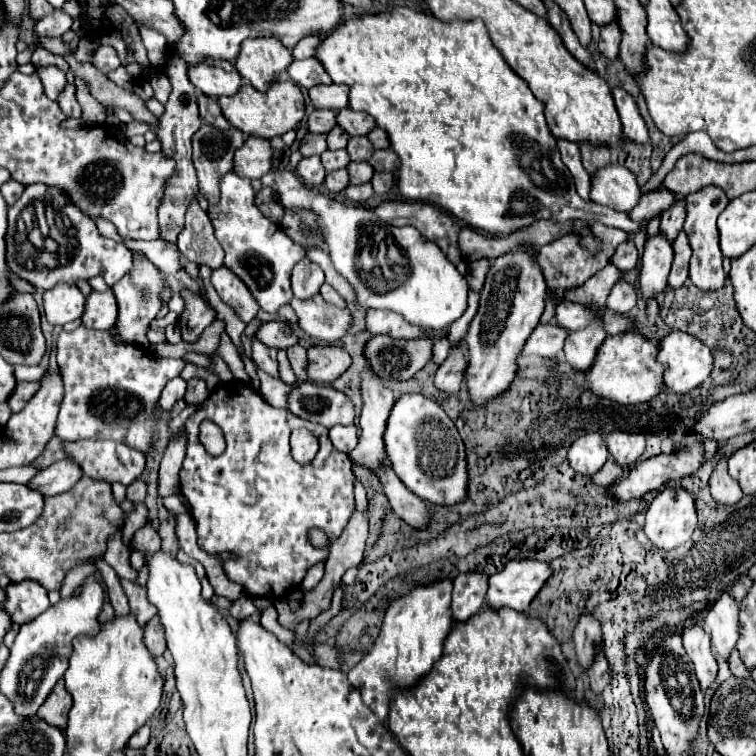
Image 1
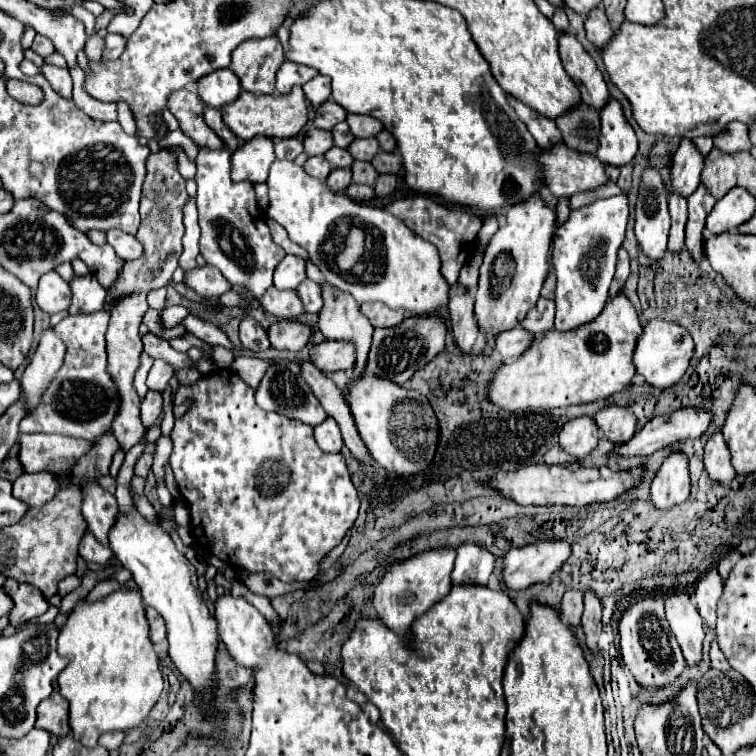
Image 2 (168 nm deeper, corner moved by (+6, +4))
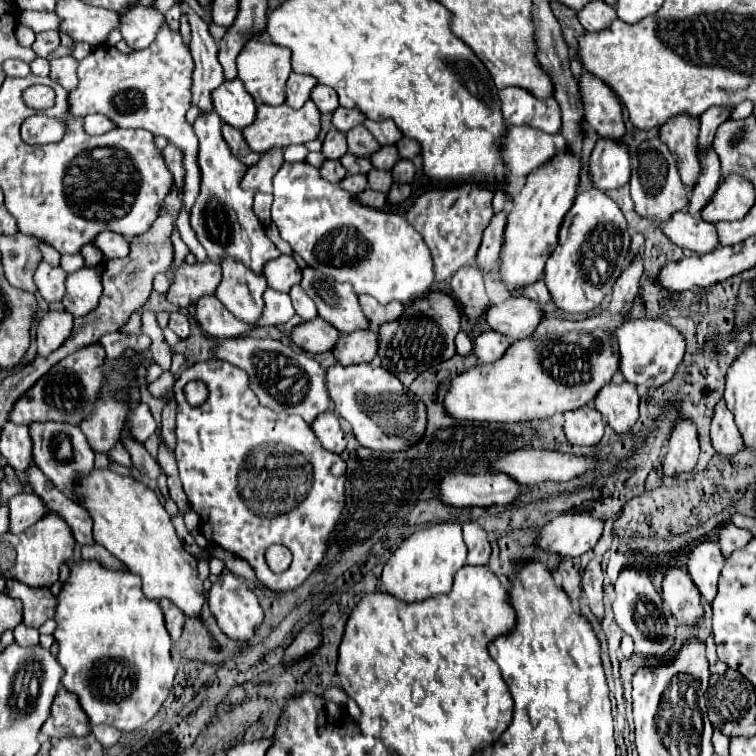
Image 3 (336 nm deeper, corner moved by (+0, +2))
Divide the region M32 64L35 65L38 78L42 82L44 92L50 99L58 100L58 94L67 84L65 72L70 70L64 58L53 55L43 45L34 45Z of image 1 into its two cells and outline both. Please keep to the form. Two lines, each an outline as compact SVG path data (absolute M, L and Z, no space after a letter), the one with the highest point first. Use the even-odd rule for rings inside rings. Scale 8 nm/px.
M34 45L34 52L32 53L32 64L35 66L45 66L48 64L56 64L62 72L70 70L68 62L64 58L53 55L52 52L47 51L43 45Z
M56 64L35 66L38 78L42 82L44 92L50 99L58 100L58 94L67 84L65 72L62 72Z

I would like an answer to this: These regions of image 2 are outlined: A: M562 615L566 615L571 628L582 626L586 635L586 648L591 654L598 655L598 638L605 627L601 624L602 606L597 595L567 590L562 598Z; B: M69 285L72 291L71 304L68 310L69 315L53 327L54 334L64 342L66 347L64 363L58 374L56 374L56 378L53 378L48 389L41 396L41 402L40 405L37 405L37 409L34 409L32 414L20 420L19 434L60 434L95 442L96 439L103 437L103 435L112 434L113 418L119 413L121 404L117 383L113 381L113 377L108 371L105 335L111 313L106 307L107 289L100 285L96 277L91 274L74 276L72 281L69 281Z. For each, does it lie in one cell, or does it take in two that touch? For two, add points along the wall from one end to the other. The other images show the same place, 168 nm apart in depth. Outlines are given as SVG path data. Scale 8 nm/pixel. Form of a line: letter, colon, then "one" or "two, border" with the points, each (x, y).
A: two, border (584, 594), (583, 612), (580, 617), (581, 624)
B: two, border (106, 307), (90, 313), (69, 314)

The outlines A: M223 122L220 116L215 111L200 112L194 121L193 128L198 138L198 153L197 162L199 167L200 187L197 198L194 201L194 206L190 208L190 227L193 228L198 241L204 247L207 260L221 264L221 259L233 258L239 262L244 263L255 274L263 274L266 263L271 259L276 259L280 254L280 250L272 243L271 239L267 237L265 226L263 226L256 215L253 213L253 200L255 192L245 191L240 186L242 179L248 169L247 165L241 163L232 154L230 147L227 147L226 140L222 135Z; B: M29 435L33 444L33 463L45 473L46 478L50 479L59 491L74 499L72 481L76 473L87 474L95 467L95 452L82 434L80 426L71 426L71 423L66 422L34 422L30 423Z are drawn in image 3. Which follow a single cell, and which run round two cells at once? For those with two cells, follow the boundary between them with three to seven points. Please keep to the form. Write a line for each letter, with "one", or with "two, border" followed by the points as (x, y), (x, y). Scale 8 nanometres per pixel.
A: one
B: one

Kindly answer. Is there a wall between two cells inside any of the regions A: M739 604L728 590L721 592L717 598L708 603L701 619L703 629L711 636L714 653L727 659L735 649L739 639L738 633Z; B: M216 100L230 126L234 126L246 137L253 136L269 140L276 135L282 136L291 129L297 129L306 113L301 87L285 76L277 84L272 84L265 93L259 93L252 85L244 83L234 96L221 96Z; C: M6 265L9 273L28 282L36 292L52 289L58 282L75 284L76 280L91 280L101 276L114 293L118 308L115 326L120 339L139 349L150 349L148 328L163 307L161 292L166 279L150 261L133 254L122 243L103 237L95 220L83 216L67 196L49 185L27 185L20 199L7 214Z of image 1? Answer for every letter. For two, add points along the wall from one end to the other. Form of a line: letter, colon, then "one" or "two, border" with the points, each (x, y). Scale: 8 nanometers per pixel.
A: one
B: one
C: two, border (133, 254), (132, 270), (110, 288)

